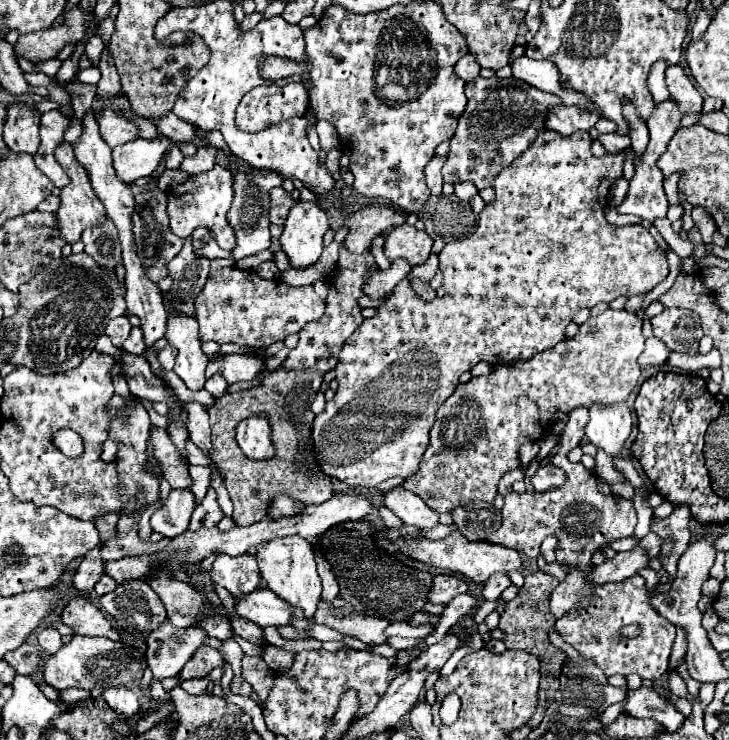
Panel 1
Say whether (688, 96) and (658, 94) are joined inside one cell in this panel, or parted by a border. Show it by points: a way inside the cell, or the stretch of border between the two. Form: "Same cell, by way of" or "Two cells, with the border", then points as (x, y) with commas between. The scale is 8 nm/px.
Two cells, with the border (670, 65), (665, 72), (665, 80), (667, 86), (669, 87), (670, 99)

